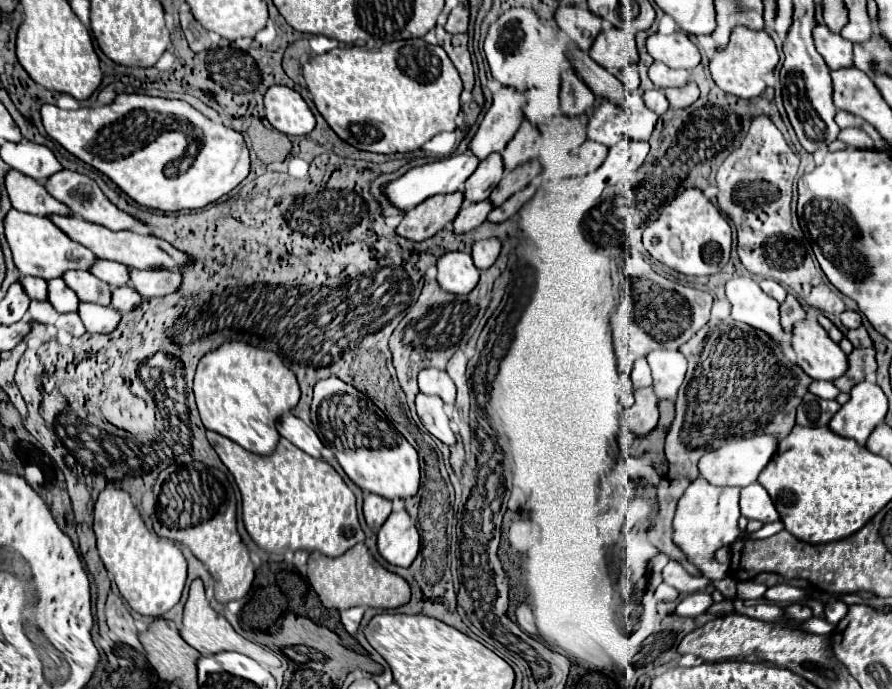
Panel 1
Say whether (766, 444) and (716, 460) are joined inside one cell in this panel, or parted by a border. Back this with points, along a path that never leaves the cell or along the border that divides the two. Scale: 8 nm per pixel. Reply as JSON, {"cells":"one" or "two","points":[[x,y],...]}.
{"cells":"one","points":[[741,456]]}

